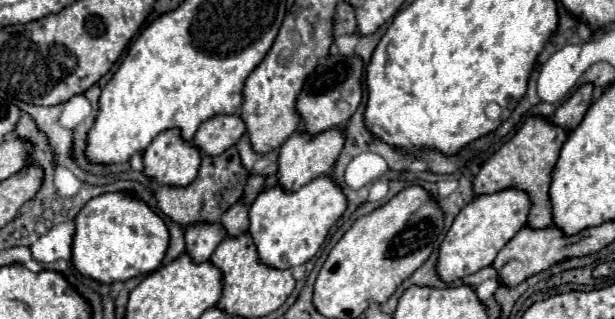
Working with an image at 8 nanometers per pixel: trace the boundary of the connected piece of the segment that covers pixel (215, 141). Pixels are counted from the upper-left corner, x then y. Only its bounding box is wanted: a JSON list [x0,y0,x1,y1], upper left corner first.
[194,115,246,157]

